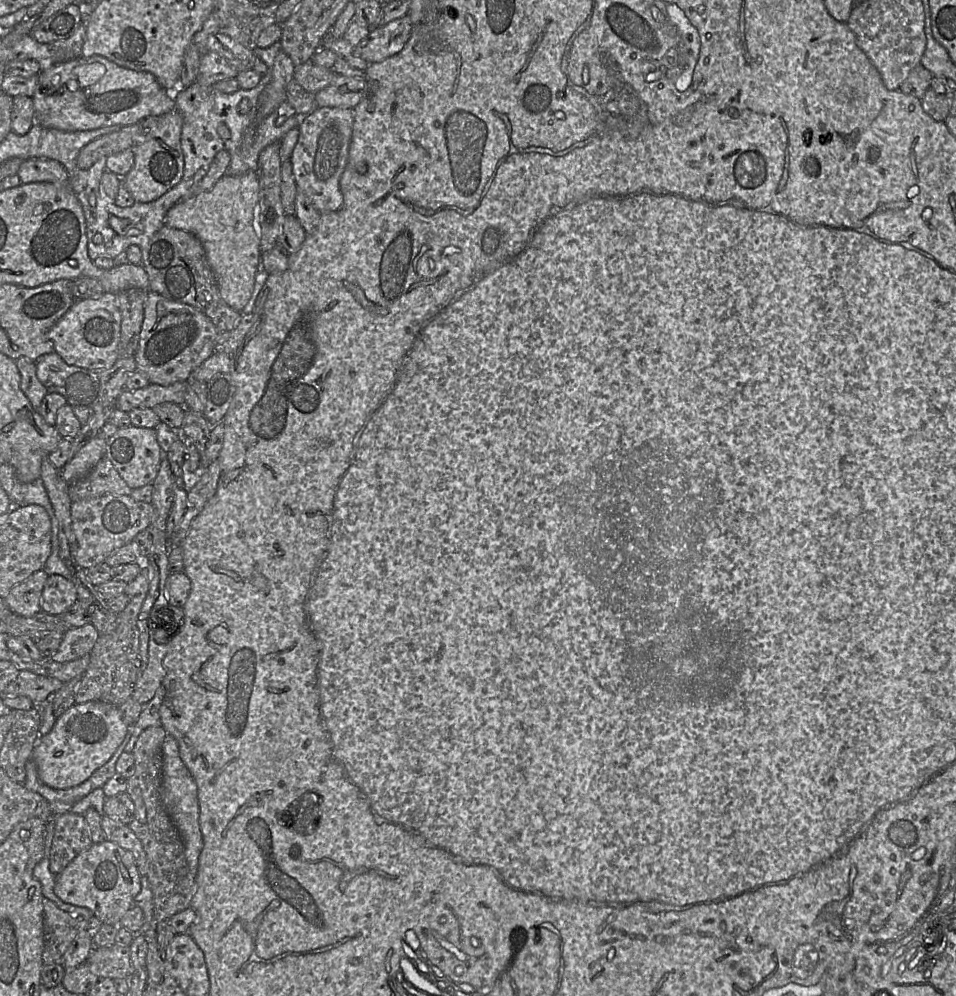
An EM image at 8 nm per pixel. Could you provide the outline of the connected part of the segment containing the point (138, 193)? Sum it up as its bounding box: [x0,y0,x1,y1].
[123,109,184,202]

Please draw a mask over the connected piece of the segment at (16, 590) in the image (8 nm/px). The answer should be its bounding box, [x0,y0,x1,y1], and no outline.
[4,569,48,617]

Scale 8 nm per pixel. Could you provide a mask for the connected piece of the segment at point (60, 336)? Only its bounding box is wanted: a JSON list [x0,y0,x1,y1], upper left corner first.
[46,293,121,372]

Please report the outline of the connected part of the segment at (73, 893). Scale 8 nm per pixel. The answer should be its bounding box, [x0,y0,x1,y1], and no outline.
[54,842,140,926]

